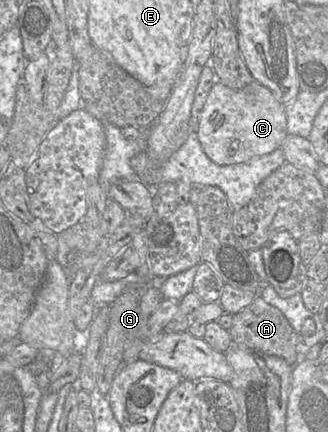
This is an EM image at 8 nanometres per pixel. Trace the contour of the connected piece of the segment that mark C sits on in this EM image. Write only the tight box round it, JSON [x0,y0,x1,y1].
[196,80,287,163]

